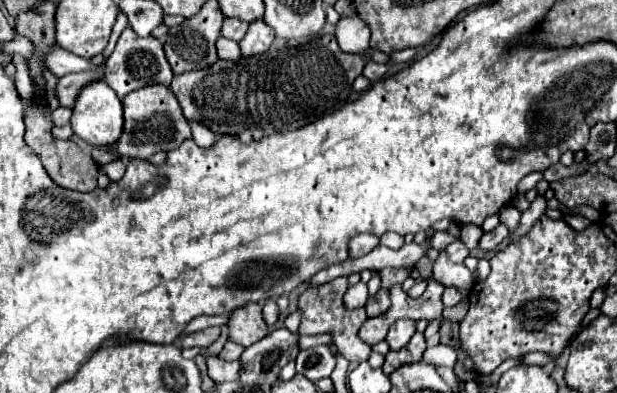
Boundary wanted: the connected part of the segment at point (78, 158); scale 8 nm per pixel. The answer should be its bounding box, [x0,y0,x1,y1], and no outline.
[25,109,95,191]

